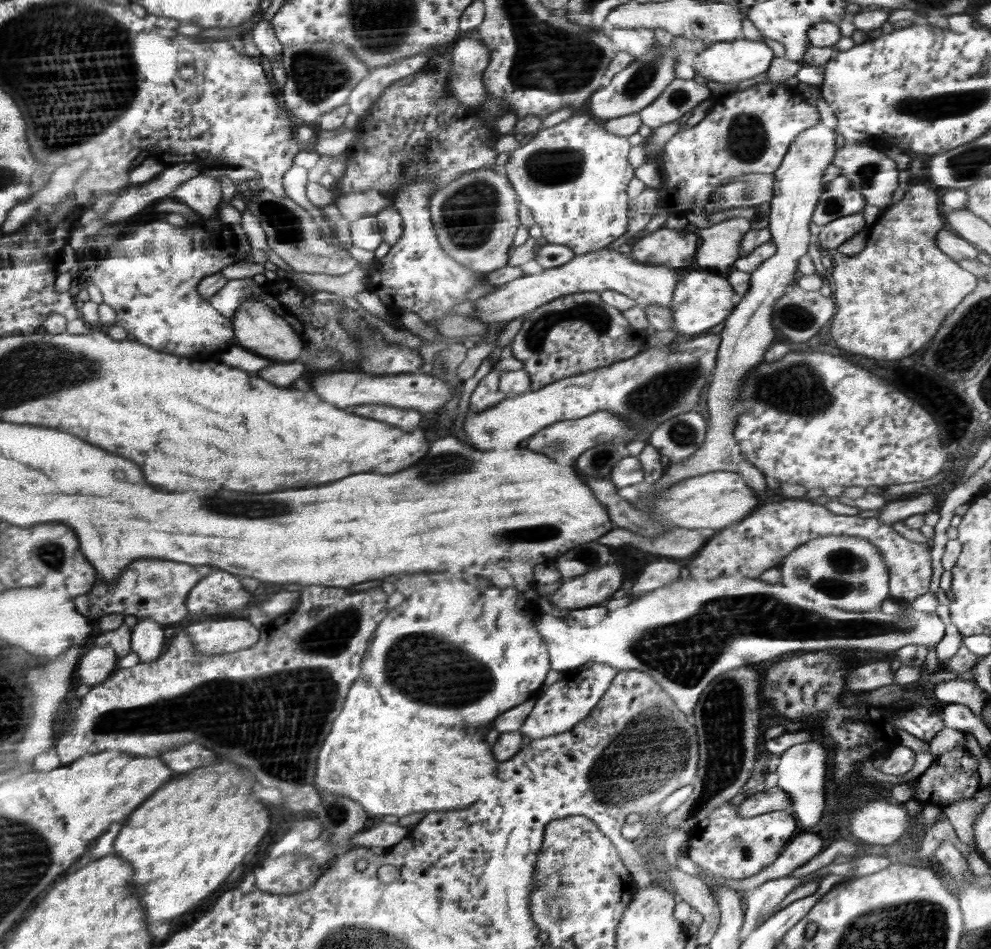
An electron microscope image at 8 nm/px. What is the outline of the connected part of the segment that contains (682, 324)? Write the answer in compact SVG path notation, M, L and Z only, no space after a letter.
M700 268L688 270L684 277L680 276L673 292L670 306L673 314L671 330L679 332L683 338L690 338L692 334L704 332L724 322L730 314L730 304L734 310L734 302L730 302L732 296L734 296L734 290L728 284L728 279L722 278L722 275L716 275L714 272Z

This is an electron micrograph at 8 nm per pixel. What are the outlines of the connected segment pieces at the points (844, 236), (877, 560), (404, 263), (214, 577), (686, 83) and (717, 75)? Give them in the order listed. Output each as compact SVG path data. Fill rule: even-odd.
M863 212L852 213L822 226L816 240L820 248L838 248L840 244L856 236L866 226Z
M819 536L818 540L810 540L796 551L792 551L779 566L781 572L780 584L789 586L794 592L809 597L810 600L834 608L847 611L873 611L880 609L885 600L891 598L889 580L891 574L885 564L884 555L878 545L860 536ZM796 570L804 570L806 576L798 576Z
M428 176L428 179L413 181L392 200L392 206L404 218L404 234L386 256L374 260L369 266L366 288L378 294L386 308L394 304L403 311L415 312L426 322L450 314L452 306L466 298L466 292L478 284L478 275L482 275L454 260L441 247L435 227L432 228L433 221L430 222L432 189Z
M216 570L189 592L185 604L190 614L218 614L218 612L234 612L242 610L250 602L250 594L242 590L242 582L238 576Z
M677 78L669 82L662 96L654 100L644 110L639 112L641 123L651 129L673 123L688 110L696 108L702 100L710 98L710 90L702 84L696 84L694 79Z
M738 38L732 41L711 43L701 52L695 55L693 67L698 75L704 76L714 84L716 82L748 82L748 78L754 78L769 70L773 60L777 57L764 41Z

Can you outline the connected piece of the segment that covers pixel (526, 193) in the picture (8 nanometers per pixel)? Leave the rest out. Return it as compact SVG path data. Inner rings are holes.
M579 110L567 120L564 120L557 124L554 128L549 127L541 129L536 133L535 137L528 140L526 144L522 144L518 149L511 152L508 162L505 164L506 174L509 176L509 180L515 189L518 191L518 196L521 196L521 201L524 206L528 206L531 210L535 224L538 224L541 228L542 242L549 244L560 244L572 249L575 255L586 254L590 251L597 251L601 248L609 246L616 238L614 236L622 236L624 230L626 230L626 224L628 224L628 197L627 188L630 180L634 178L634 169L629 163L629 150L631 149L630 143L626 136L616 136L614 133L609 132L604 127L604 121L598 121L596 117L589 113L588 110Z

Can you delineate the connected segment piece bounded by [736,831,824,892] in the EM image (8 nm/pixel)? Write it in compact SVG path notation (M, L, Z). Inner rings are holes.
M805 831L798 835L781 855L769 866L761 870L757 875L738 880L737 891L754 889L769 880L784 878L796 871L810 859L813 859L824 847L824 839L816 833Z

